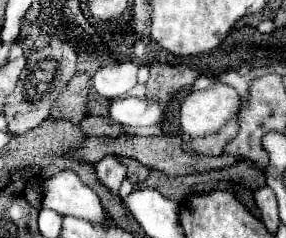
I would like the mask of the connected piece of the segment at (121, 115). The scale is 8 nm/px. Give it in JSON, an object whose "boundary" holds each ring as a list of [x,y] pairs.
{"boundary":[[[147,97],[117,99],[113,101],[109,113],[111,113],[111,119],[123,127],[161,125],[165,119],[161,103],[157,99],[147,99]]]}

